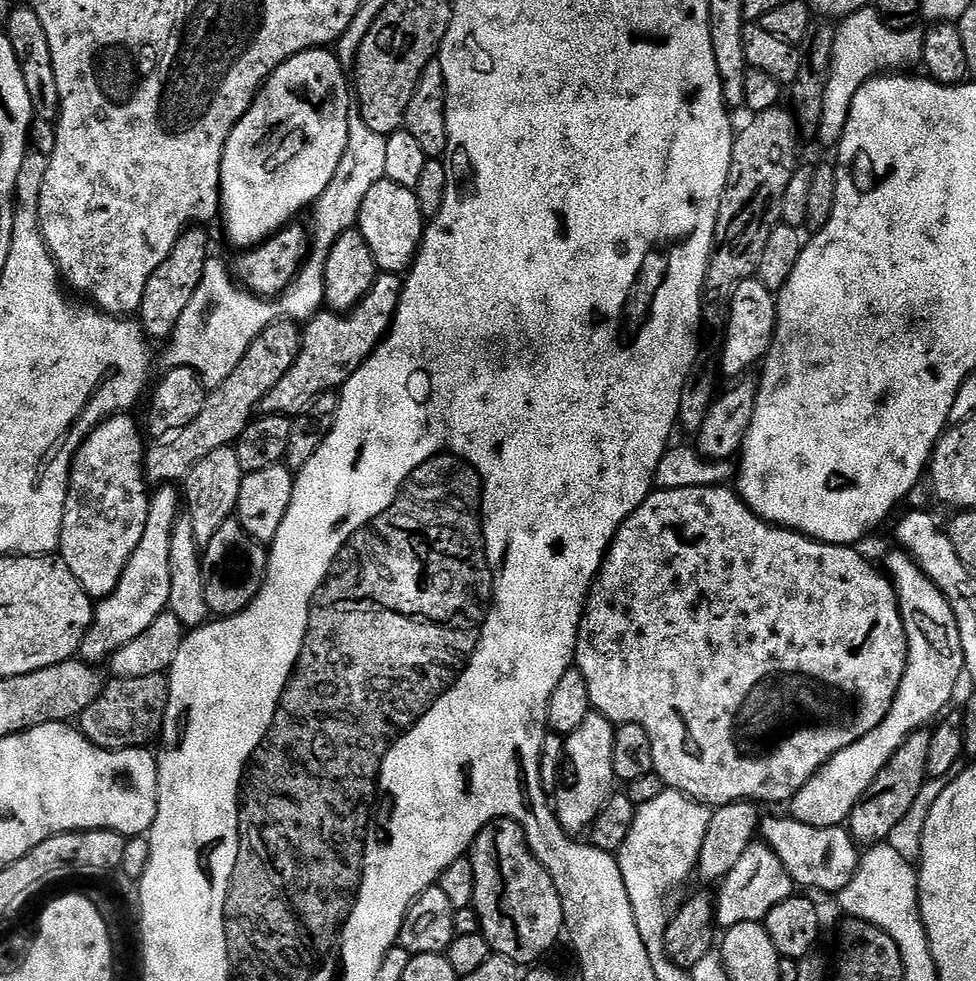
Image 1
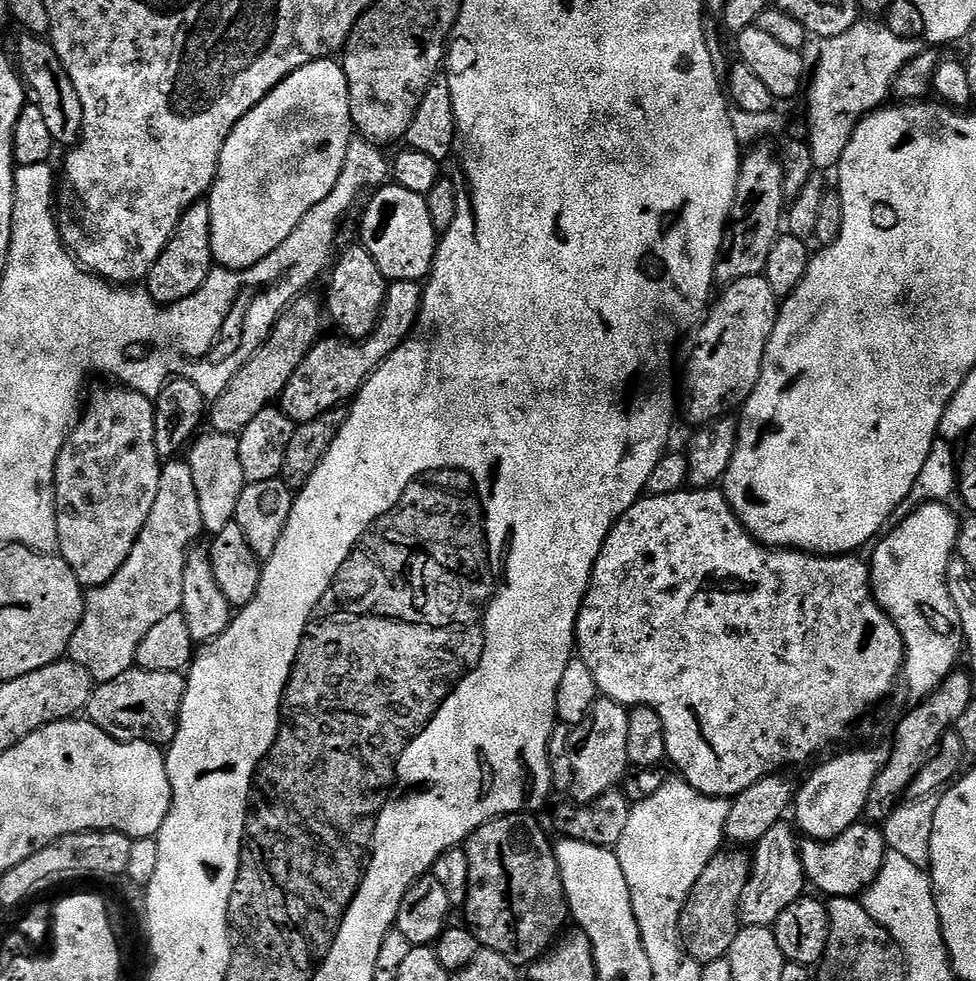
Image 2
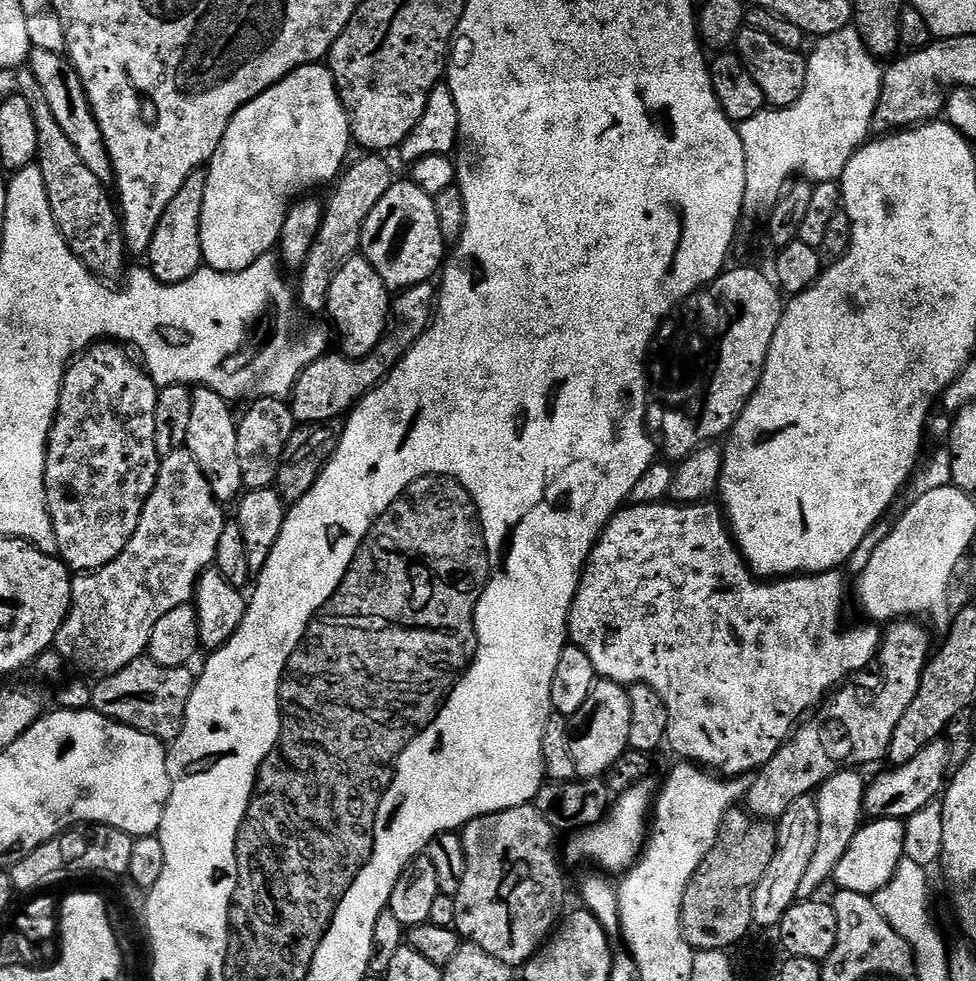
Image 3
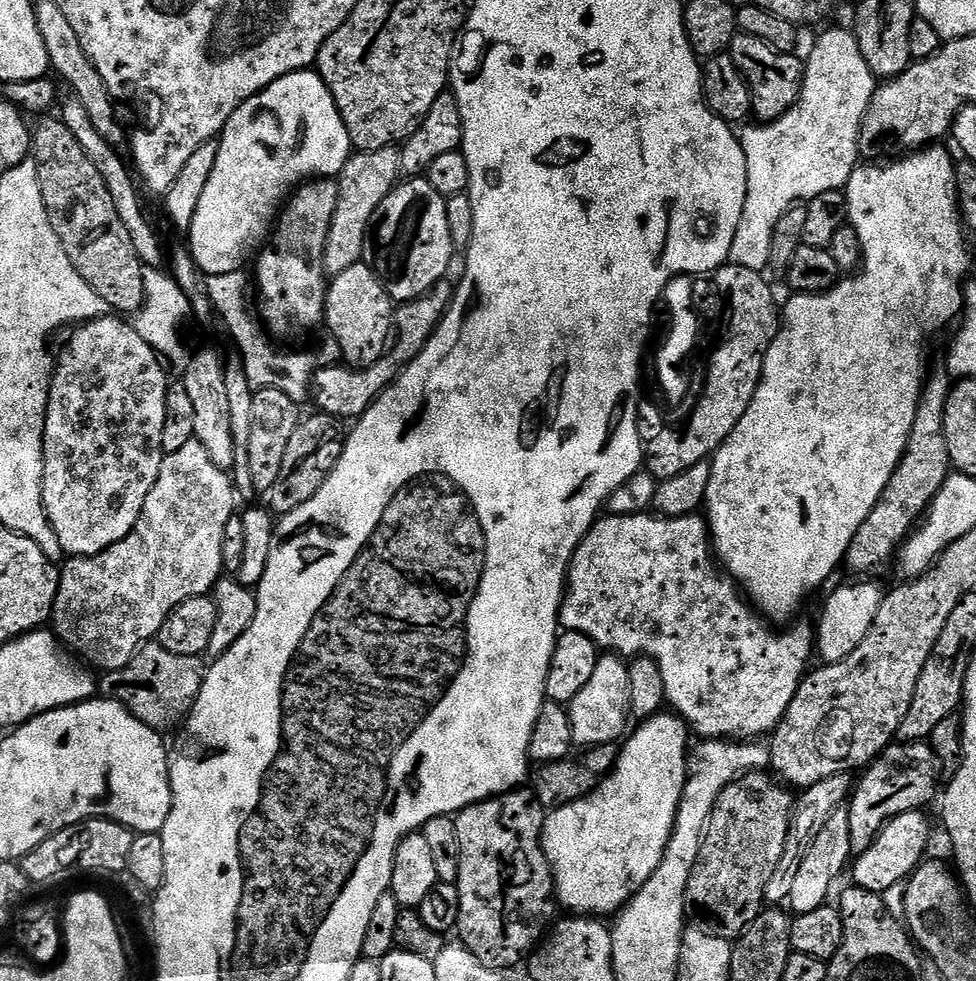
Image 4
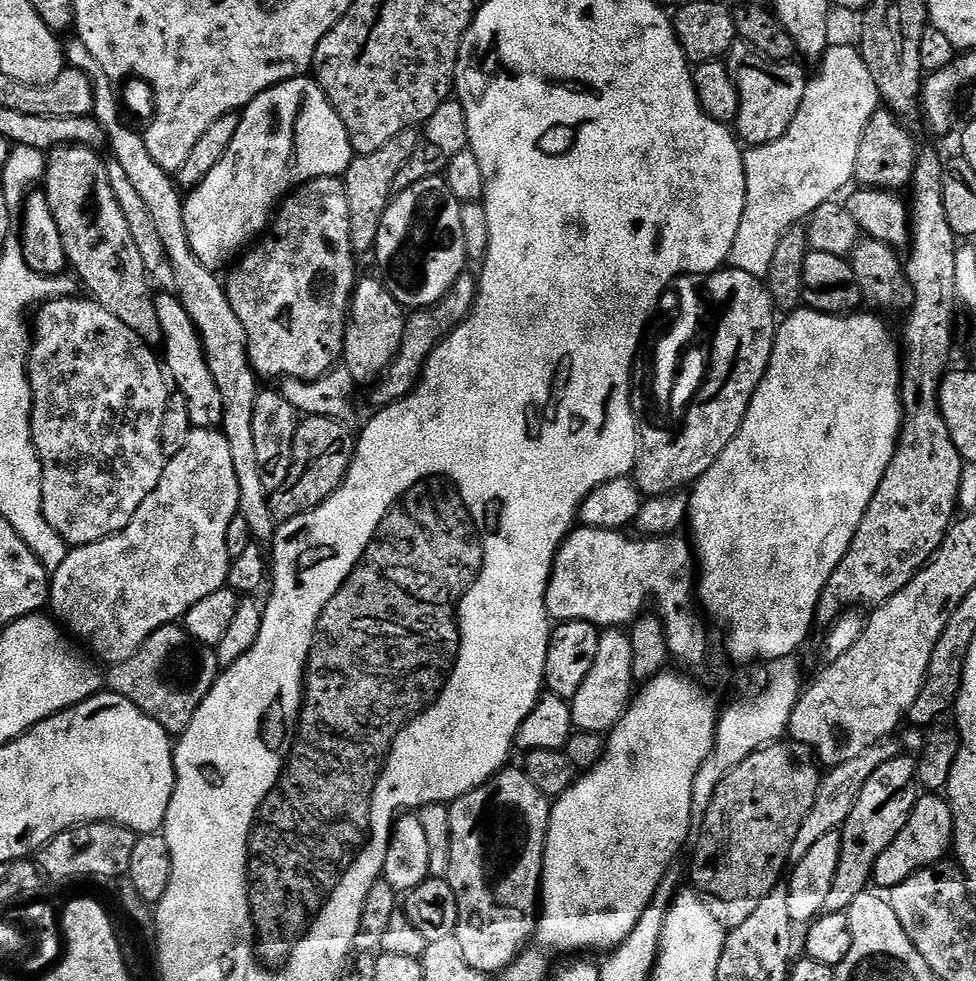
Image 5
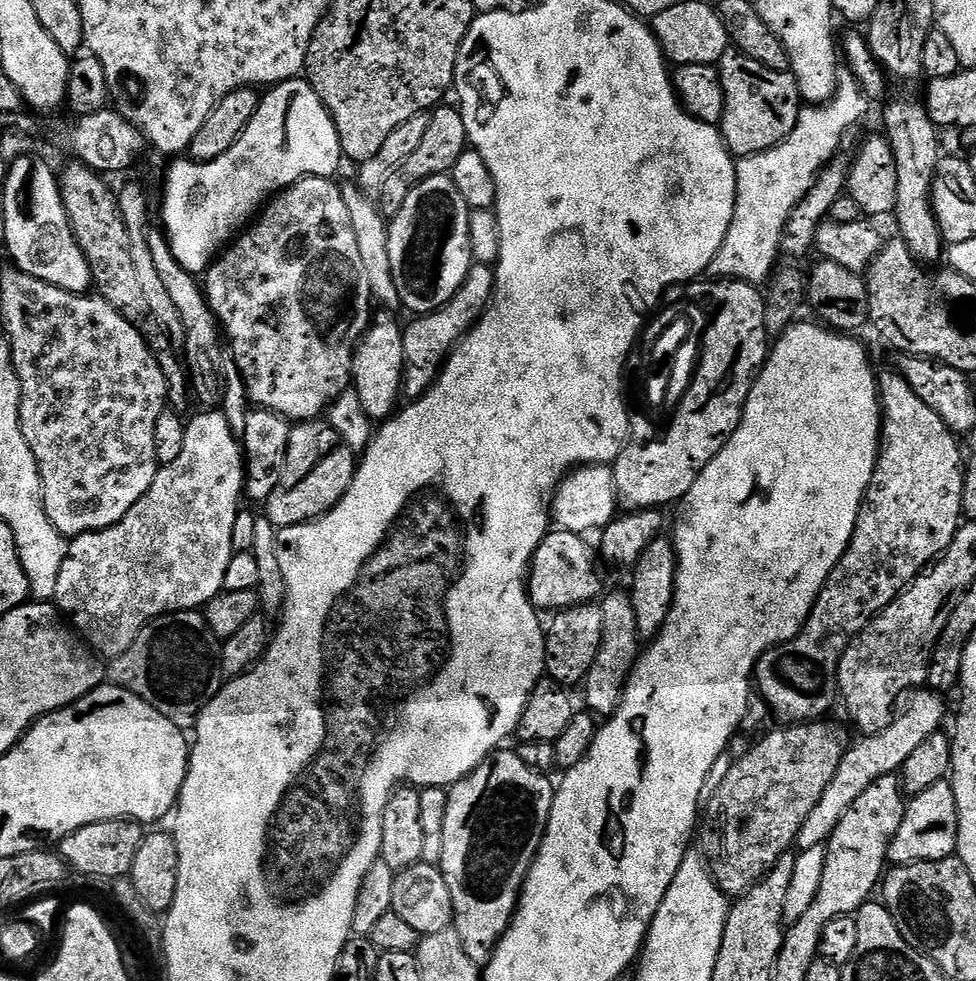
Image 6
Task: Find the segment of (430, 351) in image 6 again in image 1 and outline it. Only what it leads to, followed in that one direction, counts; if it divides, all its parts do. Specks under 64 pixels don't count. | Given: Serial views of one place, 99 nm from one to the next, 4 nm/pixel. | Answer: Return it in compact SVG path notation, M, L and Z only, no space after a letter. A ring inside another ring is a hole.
M385 272L377 275L374 286L368 291L366 298L362 298L362 302L358 302L356 308L343 314L337 314L331 310L321 310L312 320L305 323L302 328L302 343L298 358L294 362L294 366L290 366L290 370L286 370L282 382L278 382L278 386L274 386L274 390L270 390L270 394L266 394L266 398L262 398L258 409L259 415L295 418L309 411L310 406L317 400L343 388L344 383L358 369L364 367L364 361L367 360L368 355L387 336L388 329L392 326L392 319L396 317L396 311L400 305L400 292L403 288L404 280L397 273Z

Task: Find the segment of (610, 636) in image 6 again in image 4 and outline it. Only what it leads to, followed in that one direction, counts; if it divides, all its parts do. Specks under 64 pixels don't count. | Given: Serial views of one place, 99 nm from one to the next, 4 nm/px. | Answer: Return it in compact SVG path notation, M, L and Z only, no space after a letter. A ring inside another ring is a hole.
M615 654L601 655L598 666L594 666L593 676L588 679L578 698L567 705L567 709L573 745L584 744L583 747L589 749L599 744L617 743L629 731L628 724L630 725L628 664Z

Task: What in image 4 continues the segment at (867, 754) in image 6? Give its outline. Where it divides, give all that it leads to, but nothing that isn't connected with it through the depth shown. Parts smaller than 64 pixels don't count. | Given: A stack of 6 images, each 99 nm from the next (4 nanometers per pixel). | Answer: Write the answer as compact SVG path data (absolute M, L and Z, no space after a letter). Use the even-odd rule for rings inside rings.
M849 773L834 774L822 782L818 782L812 788L803 789L799 793L792 809L792 825L788 831L788 841L786 850L782 854L782 862L778 862L770 882L766 882L764 899L769 905L780 906L785 903L790 894L790 889L794 887L794 877L798 874L798 866L802 866L804 851L812 844L812 839L826 826L826 821L835 808L841 807L849 799L850 793L854 787L854 780Z

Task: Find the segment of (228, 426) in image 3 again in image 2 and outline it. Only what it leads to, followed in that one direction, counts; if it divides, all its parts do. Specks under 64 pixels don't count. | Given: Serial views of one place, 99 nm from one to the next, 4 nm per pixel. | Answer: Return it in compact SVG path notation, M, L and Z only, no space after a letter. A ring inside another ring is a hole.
M215 430L206 432L195 437L187 453L186 463L192 471L194 490L198 490L198 510L202 510L204 532L215 534L235 521L238 498L242 494L246 481L242 474L242 462L238 462L237 437Z

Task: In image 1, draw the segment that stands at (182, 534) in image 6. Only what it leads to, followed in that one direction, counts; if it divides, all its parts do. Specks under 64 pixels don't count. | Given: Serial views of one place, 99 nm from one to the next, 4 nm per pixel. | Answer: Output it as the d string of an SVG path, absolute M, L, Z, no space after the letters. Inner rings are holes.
M160 486L151 493L142 542L138 542L138 550L134 550L118 586L95 605L92 625L80 644L78 656L81 661L100 666L103 660L105 663L117 650L126 646L126 642L134 642L142 630L146 630L163 612L168 611L170 542L182 512L182 496L176 490L172 486Z

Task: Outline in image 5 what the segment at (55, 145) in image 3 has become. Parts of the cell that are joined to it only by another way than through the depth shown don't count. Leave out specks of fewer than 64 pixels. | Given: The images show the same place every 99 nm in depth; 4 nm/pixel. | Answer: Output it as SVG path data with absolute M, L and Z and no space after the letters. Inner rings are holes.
M76 144L53 148L47 155L42 188L58 223L69 267L79 283L104 310L156 348L163 343L163 336L155 299L148 294L150 274L110 186L107 163L99 156L95 149Z

